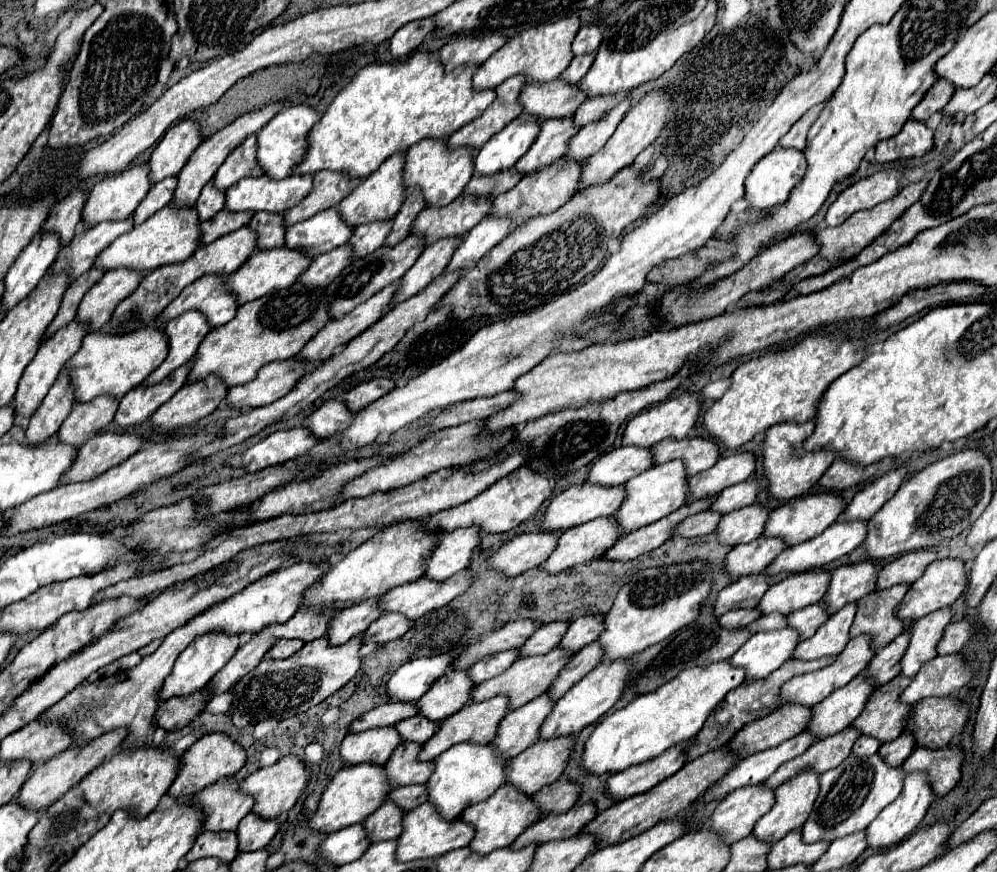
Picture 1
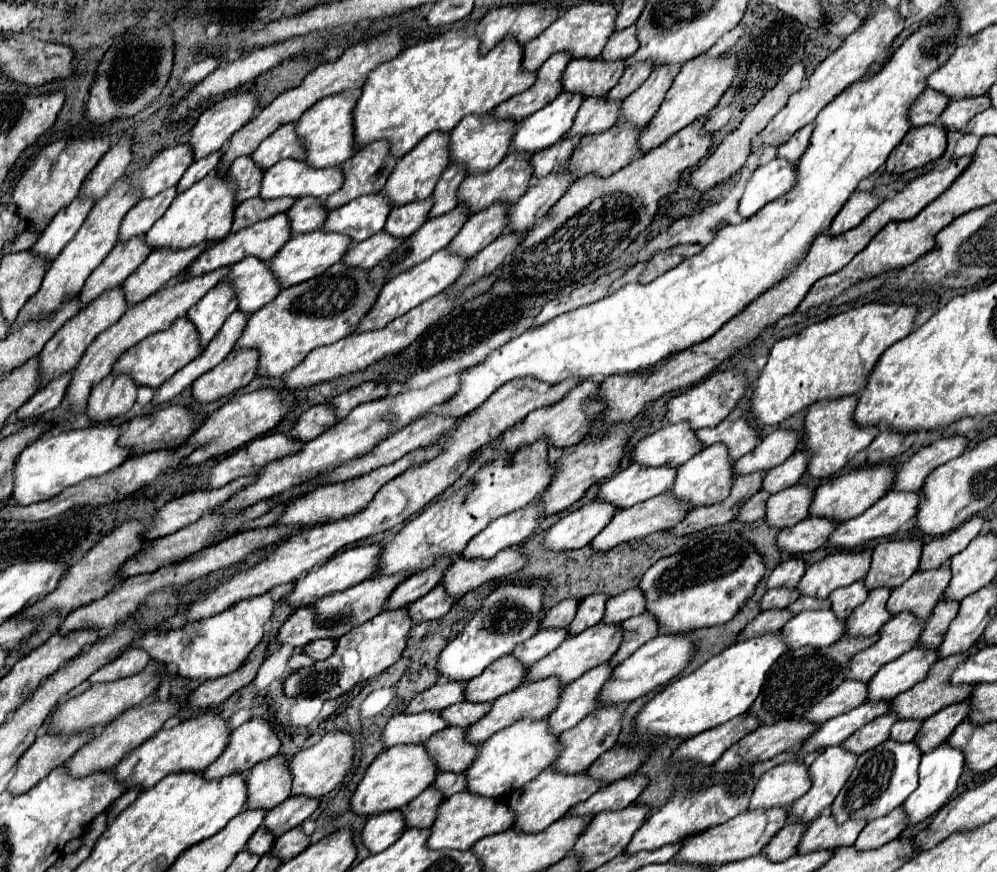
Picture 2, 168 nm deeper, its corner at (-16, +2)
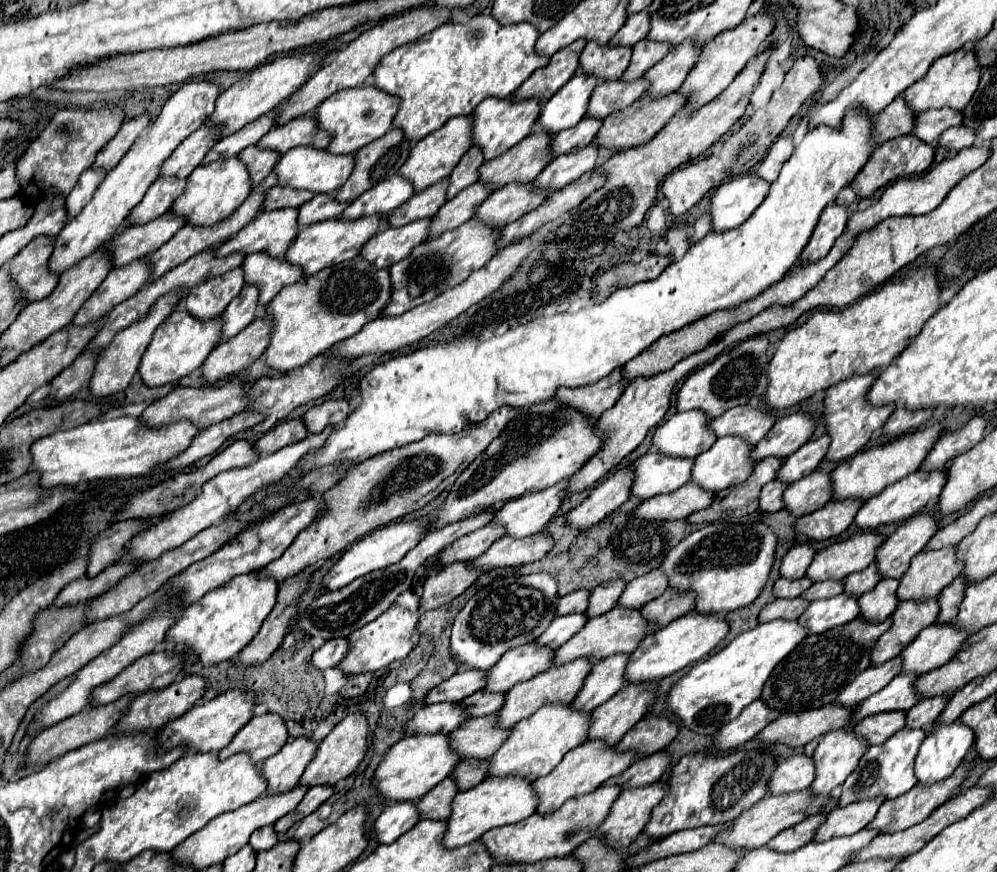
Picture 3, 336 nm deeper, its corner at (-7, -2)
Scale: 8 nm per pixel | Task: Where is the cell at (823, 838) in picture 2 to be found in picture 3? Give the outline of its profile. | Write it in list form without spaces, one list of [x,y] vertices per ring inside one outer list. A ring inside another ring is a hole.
[[[879,795],[875,799],[865,799],[859,803],[849,803],[845,807],[837,807],[829,813],[827,821],[817,829],[813,841],[827,841],[831,837],[853,835],[865,829],[877,815],[881,803],[885,799]]]

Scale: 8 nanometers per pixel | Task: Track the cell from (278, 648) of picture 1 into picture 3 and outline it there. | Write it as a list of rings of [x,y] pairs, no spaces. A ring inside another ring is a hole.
[[[345,637],[329,639],[313,653],[313,665],[321,671],[329,667],[337,667],[347,653],[349,653],[349,641]]]

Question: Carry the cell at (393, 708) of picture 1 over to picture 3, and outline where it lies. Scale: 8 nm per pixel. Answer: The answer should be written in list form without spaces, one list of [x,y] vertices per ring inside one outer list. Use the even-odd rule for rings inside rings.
[[[461,669],[457,671],[449,681],[443,681],[437,685],[429,695],[427,703],[439,703],[439,701],[463,701],[465,697],[473,695],[475,691],[483,689],[487,685],[487,671],[475,671],[475,669]]]

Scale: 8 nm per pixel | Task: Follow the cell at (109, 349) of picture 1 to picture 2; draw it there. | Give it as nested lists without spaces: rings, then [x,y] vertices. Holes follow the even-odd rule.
[[[180,317],[168,331],[158,331],[154,335],[148,335],[128,351],[124,351],[114,367],[112,375],[128,375],[138,387],[160,387],[166,379],[170,379],[178,369],[182,369],[186,363],[196,359],[200,355],[200,341],[196,339],[196,329],[192,323],[188,323],[186,317]]]

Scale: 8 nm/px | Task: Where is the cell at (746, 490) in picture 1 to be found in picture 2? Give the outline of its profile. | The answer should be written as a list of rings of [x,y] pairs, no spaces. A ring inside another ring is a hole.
[[[796,451],[782,465],[778,465],[766,473],[766,477],[762,481],[762,491],[772,495],[772,493],[778,493],[786,487],[796,485],[804,473],[806,463],[808,463],[808,455],[804,455],[804,451]]]

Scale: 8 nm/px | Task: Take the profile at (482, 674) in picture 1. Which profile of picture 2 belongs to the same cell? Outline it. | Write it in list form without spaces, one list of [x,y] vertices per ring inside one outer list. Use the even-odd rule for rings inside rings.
[[[548,629],[548,631],[538,631],[534,637],[528,641],[516,645],[516,649],[510,653],[518,663],[524,667],[530,667],[538,659],[546,657],[552,653],[562,641],[566,639],[566,629]]]

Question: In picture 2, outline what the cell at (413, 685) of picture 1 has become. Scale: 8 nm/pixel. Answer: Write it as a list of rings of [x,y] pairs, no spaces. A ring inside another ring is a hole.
[[[500,585],[482,603],[482,609],[472,617],[464,631],[446,645],[436,659],[436,673],[440,679],[466,683],[480,675],[492,661],[508,655],[516,643],[522,643],[538,633],[542,611],[544,589],[538,585]]]

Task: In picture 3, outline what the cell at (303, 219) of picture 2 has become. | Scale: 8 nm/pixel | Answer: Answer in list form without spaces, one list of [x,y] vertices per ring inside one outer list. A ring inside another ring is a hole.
[[[335,193],[315,195],[309,203],[305,203],[303,207],[299,207],[299,225],[301,225],[301,227],[307,227],[307,225],[317,223],[317,221],[335,219],[335,217],[339,217],[347,207],[349,207],[349,203],[337,201],[337,199],[335,199]]]

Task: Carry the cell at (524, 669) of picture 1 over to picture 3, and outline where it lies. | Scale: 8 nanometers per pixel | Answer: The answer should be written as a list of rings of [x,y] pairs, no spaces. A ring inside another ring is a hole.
[[[617,605],[611,611],[595,617],[595,619],[589,619],[589,623],[579,633],[575,633],[565,645],[561,645],[555,651],[555,665],[563,665],[563,663],[569,663],[579,657],[599,661],[599,659],[605,659],[615,653],[633,653],[637,649],[637,645],[653,631],[655,631],[655,627],[651,623],[647,623],[647,619],[643,619],[641,609],[627,609],[627,607]]]

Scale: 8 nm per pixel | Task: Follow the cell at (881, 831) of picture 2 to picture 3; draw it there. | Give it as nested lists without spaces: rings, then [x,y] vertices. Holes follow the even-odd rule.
[[[973,747],[973,749],[969,751],[969,755],[963,759],[963,763],[955,769],[955,773],[953,773],[951,777],[943,779],[943,783],[931,783],[931,785],[917,783],[911,791],[907,791],[905,795],[899,795],[899,799],[887,799],[887,801],[881,805],[877,817],[869,823],[869,829],[879,829],[881,833],[895,833],[895,831],[899,831],[899,829],[907,829],[907,827],[911,827],[911,825],[917,825],[919,821],[923,821],[925,817],[929,817],[939,805],[943,805],[943,803],[963,785],[963,781],[965,781],[969,769],[973,767],[975,757],[977,757],[977,751],[975,751],[975,747]]]

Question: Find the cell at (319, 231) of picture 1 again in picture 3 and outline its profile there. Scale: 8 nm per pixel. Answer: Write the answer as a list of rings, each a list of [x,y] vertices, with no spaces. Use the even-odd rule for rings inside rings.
[[[393,175],[357,197],[341,217],[359,219],[367,215],[387,215],[395,207],[409,201],[413,195],[413,183],[409,179],[403,179],[401,175]]]

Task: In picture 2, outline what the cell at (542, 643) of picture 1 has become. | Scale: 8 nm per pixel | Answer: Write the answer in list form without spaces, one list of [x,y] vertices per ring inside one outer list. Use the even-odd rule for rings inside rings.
[[[588,597],[578,605],[576,617],[574,621],[568,625],[568,635],[578,635],[580,631],[600,623],[602,615],[604,615],[604,597]]]

